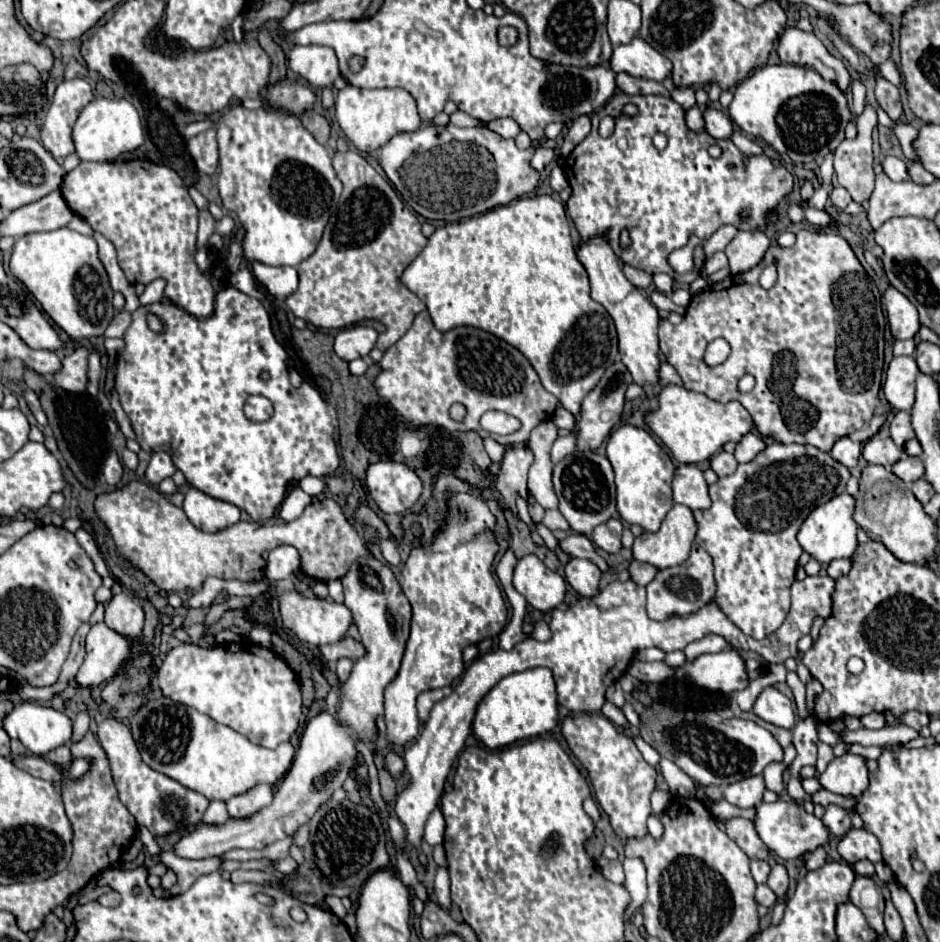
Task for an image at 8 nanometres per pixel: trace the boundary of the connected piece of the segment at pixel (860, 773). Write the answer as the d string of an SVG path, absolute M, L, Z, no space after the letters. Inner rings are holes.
M846 753L836 757L828 769L820 775L820 783L824 789L840 795L860 797L868 787L868 767L866 757Z

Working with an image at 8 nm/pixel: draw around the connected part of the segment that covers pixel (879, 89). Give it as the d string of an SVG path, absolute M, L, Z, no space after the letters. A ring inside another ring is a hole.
M876 73L876 101L888 113L890 119L898 119L902 115L902 101L898 87L886 81L880 73Z

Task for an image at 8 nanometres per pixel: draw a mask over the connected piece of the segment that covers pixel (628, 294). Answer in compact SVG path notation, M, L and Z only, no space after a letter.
M594 237L592 241L582 243L578 249L578 259L588 271L590 287L592 287L592 299L604 305L604 309L614 319L614 325L618 329L618 347L622 363L628 367L632 379L636 385L640 385L648 399L658 397L658 367L660 367L660 347L658 347L658 309L654 303L642 295L622 273L620 263L616 255L612 253L610 245L604 241L604 237Z

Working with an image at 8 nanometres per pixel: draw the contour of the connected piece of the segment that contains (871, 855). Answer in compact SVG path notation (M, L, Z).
M850 829L838 843L838 853L840 857L854 865L860 859L868 859L872 863L880 861L880 843L872 833L866 829Z

